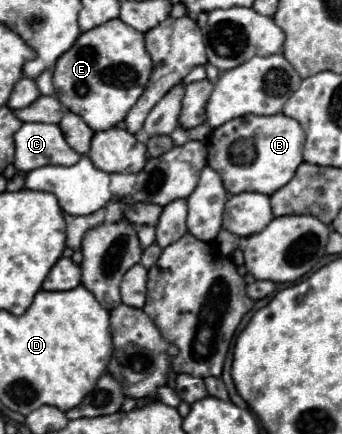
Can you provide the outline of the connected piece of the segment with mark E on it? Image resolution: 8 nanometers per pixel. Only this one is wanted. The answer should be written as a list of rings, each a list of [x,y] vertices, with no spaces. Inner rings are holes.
[[[110,20],[82,32],[74,46],[64,52],[54,68],[54,88],[58,100],[76,112],[94,132],[108,130],[122,122],[136,104],[150,78],[152,60],[144,48],[144,34],[122,20]]]

